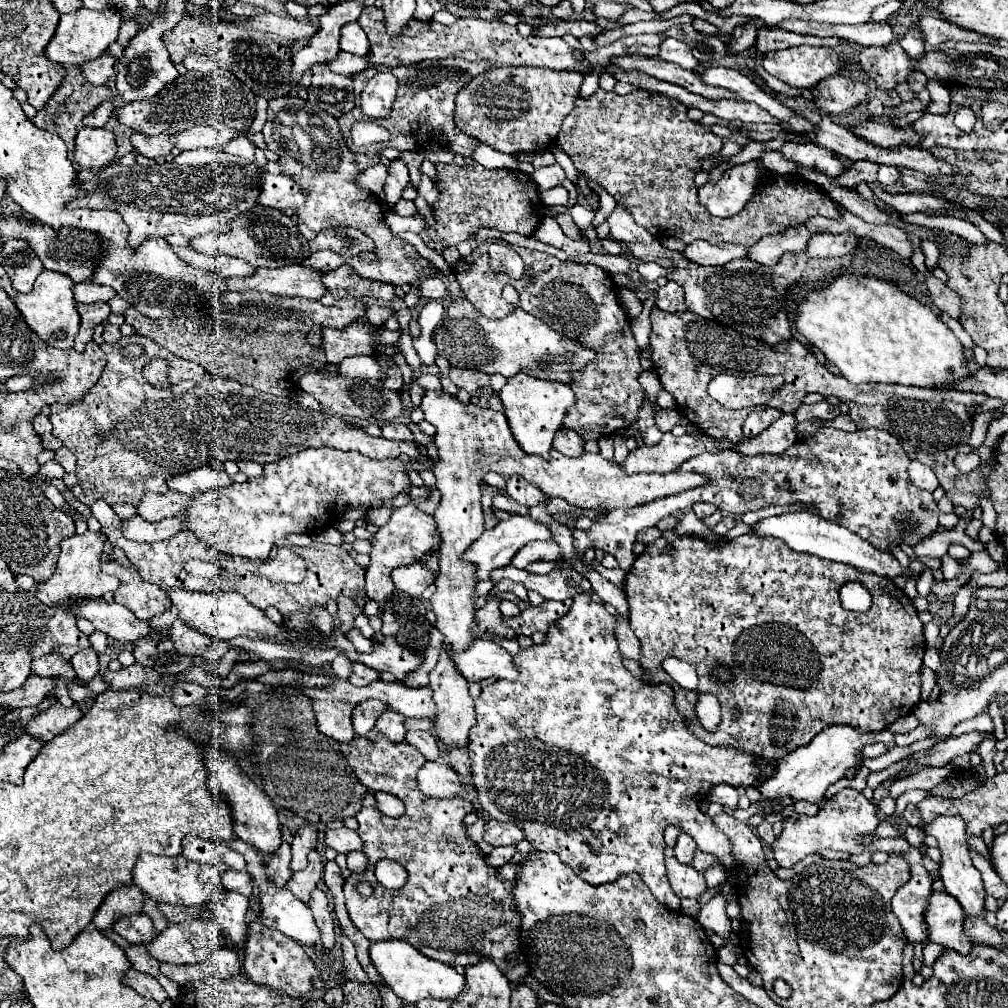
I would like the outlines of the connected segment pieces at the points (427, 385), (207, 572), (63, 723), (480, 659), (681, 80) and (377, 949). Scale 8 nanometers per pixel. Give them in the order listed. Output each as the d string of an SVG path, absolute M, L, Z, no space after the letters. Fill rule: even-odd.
M427 374L425 376L420 376L418 379L418 383L424 390L442 390L443 387L441 385L440 379L438 376L433 374Z
M198 560L186 562L184 570L194 576L202 576L202 578L216 578L216 576L224 574L224 568L220 568L216 564L208 564L208 562L198 562Z
M56 702L56 706L40 712L40 714L28 724L28 734L50 742L54 736L62 734L66 728L70 728L72 724L76 724L82 716L84 716L84 710L80 710L80 708L76 708L76 706L64 708L62 704Z
M476 640L468 650L458 652L452 658L456 662L456 668L462 672L462 676L466 676L466 680L472 680L472 682L480 682L490 676L516 680L520 674L508 650L504 650L492 640L490 642Z
M616 56L616 58L610 58L608 64L616 64L622 70L644 72L658 80L666 80L666 82L684 86L686 90L706 96L706 98L736 98L736 94L730 94L728 90L718 90L716 86L708 86L700 82L700 78L692 70L684 70L672 62L662 62L656 56L652 58L650 56Z
M398 938L374 942L370 946L370 960L374 968L378 970L378 974L382 976L382 980L386 982L386 986L390 986L394 994L408 1004L416 1004L422 998L454 1000L462 992L462 986L464 986L464 976L458 974L452 966L420 954L412 944Z

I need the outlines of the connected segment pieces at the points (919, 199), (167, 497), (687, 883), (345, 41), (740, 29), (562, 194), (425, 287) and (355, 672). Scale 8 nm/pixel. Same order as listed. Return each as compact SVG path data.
M880 182L868 184L874 194L884 200L888 206L896 208L900 214L906 212L938 212L938 210L946 210L946 208L954 208L956 204L948 204L946 200L942 200L940 196L932 196L932 194L890 194L886 192L886 188Z
M168 490L166 494L144 494L138 504L138 514L148 522L178 516L180 512L188 510L188 502L193 497L194 494L176 494L172 490Z
M666 858L666 872L672 890L680 898L700 898L706 892L706 880L692 866L676 862L676 858Z
M348 22L342 26L340 50L356 54L356 56L366 56L370 52L368 38L366 38L366 34L358 22Z
M750 18L750 22L738 24L732 32L730 52L738 54L738 52L748 50L748 46L752 46L756 42L756 34L760 32L762 26L764 26L764 20L760 20L760 18Z
M554 186L554 188L542 190L540 196L542 196L542 202L546 206L556 206L556 204L568 206L568 202L570 202L570 194L568 194L568 190L564 186Z
M432 276L432 278L424 278L420 282L420 294L430 298L430 300L440 300L442 296L446 296L446 284L440 276Z
M358 662L352 664L352 674L350 674L350 682L352 682L352 684L356 684L356 686L366 686L366 684L378 680L378 678L380 678L380 674L378 674L376 670L372 670L372 668L364 666L364 664L358 664Z

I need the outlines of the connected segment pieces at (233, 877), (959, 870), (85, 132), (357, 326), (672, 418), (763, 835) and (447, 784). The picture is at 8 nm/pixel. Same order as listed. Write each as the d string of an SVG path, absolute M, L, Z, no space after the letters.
M226 870L222 874L222 886L226 890L234 890L234 892L240 892L244 896L250 896L254 892L254 886L252 886L252 878L248 872L236 872L236 870Z
M908 804L906 812L904 812L904 820L910 826L920 826L924 828L926 834L932 834L938 842L940 842L940 854L942 854L942 868L940 868L940 878L944 882L944 890L954 896L964 914L968 918L984 918L990 926L996 926L996 914L986 910L984 906L984 898L986 898L986 890L982 884L982 874L974 868L972 860L970 860L970 852L968 852L968 842L966 842L966 826L964 820L960 816L938 816L932 824L924 824L920 818L920 812L916 806Z
M82 128L76 136L74 160L88 170L102 170L112 164L118 152L114 132L108 128Z
M352 322L340 330L336 328L324 328L324 352L326 360L330 364L340 364L344 358L350 356L372 356L378 342L376 336L382 338L382 344L396 344L400 330L390 332L388 328L382 328L378 332L364 322Z
M654 410L654 420L662 432L670 432L678 422L676 410Z
M762 820L758 826L756 826L756 834L758 834L758 838L762 840L762 842L766 842L766 844L772 844L774 842L774 832L772 828L772 824L768 822L768 820Z
M426 762L418 770L418 788L432 798L454 798L462 784L458 772L446 762Z

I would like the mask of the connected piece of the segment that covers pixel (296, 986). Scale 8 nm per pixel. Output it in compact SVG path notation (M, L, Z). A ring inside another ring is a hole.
M256 916L248 928L244 970L252 982L268 986L280 994L284 992L292 998L306 996L312 990L312 982L316 978L322 980L322 970L314 964L314 960L308 956L308 952L298 942L294 942L292 938L280 934L280 930L264 926L260 922L260 916Z

